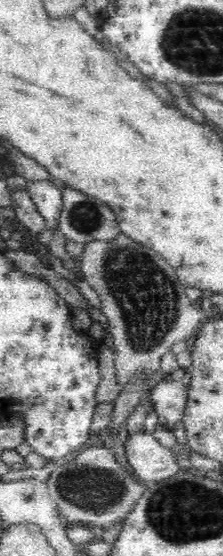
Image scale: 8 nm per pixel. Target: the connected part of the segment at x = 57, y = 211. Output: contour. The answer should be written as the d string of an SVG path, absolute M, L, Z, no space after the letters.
M27 181L25 190L29 193L31 206L45 219L46 230L51 233L59 231L58 224L63 208L62 190L52 181Z

